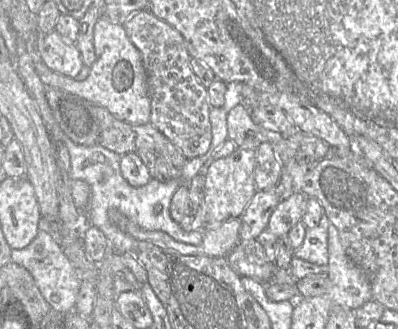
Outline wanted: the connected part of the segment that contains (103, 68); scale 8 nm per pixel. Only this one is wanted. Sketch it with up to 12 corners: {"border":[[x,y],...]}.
{"border":[[100,18],[96,57],[84,80],[51,70],[34,53],[45,86],[149,123],[142,56],[123,25]]}

